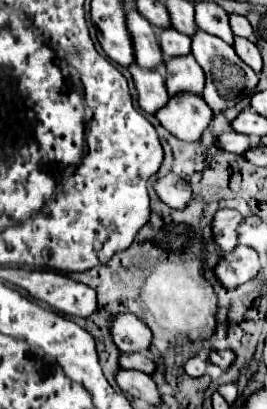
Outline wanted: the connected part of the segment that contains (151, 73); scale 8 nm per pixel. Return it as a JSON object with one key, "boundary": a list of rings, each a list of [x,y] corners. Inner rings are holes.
{"boundary":[[[132,64],[130,74],[134,78],[138,90],[138,104],[144,112],[156,114],[168,104],[168,92],[164,86],[164,78],[158,70],[140,70],[140,66]]]}

